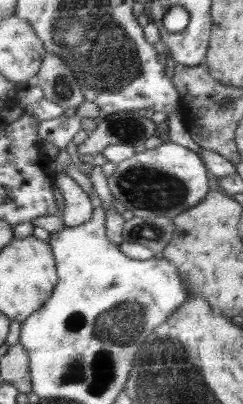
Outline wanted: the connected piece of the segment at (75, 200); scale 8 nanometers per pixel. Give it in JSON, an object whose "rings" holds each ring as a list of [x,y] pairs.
{"rings":[[[61,175],[60,182],[56,182],[60,193],[64,198],[64,210],[60,218],[66,227],[80,227],[91,219],[94,211],[90,203],[90,196],[78,186],[76,179],[69,175]]]}

